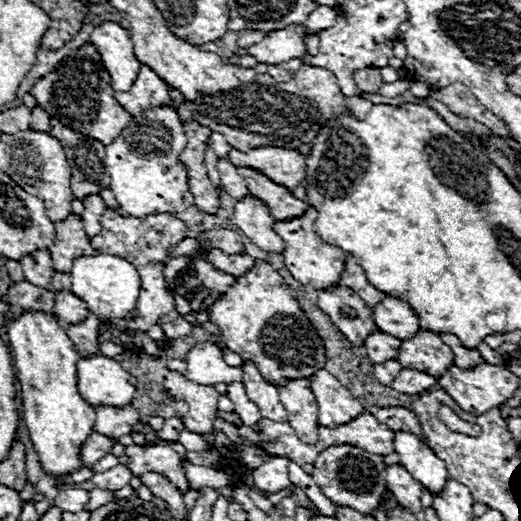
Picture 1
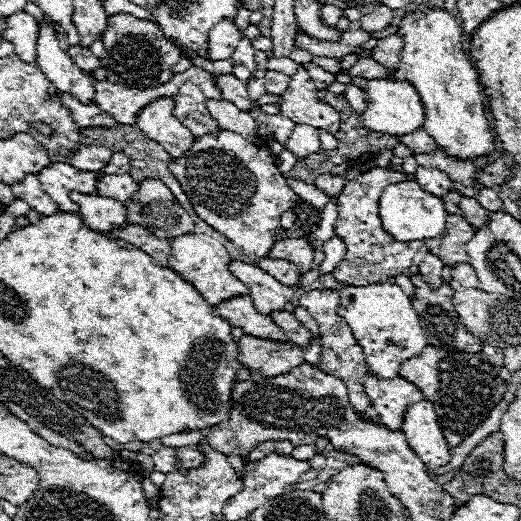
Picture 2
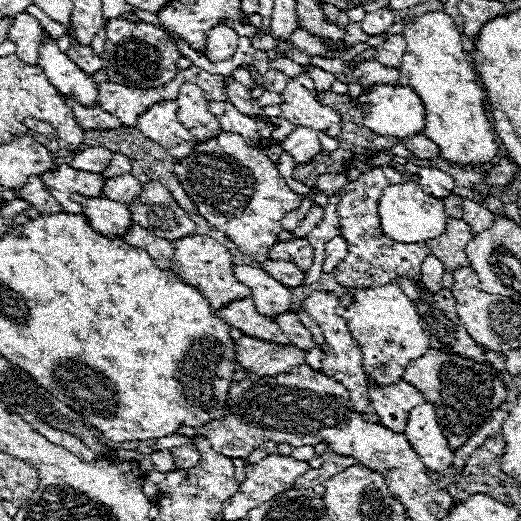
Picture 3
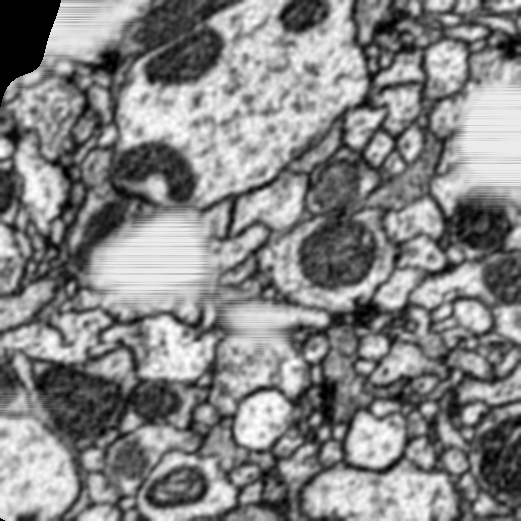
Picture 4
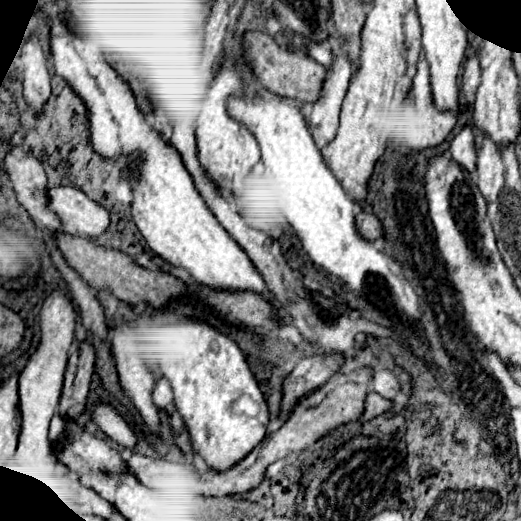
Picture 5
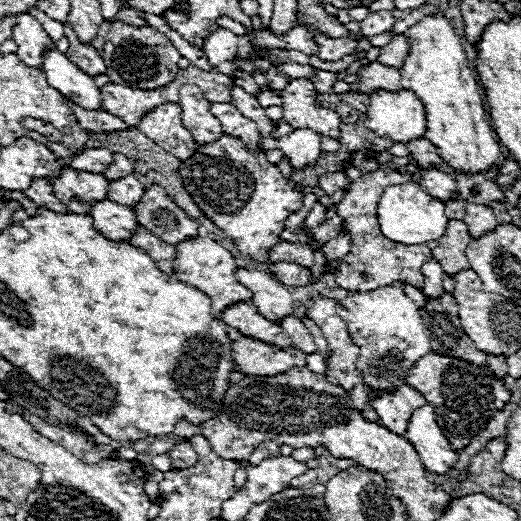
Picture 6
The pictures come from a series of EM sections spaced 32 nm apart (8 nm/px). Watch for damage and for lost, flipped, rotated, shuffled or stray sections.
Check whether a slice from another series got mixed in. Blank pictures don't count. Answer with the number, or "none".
5

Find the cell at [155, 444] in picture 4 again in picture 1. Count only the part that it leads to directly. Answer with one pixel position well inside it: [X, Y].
[35, 160]

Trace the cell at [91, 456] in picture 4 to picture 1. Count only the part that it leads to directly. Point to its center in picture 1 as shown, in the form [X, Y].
[11, 121]

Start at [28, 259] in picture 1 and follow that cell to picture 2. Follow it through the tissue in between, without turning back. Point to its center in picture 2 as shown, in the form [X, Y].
[477, 215]

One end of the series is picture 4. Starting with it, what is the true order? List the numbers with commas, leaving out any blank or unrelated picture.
4, 2, 3, 6, 1

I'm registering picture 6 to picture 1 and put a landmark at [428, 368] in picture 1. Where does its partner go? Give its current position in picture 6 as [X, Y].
[80, 177]

